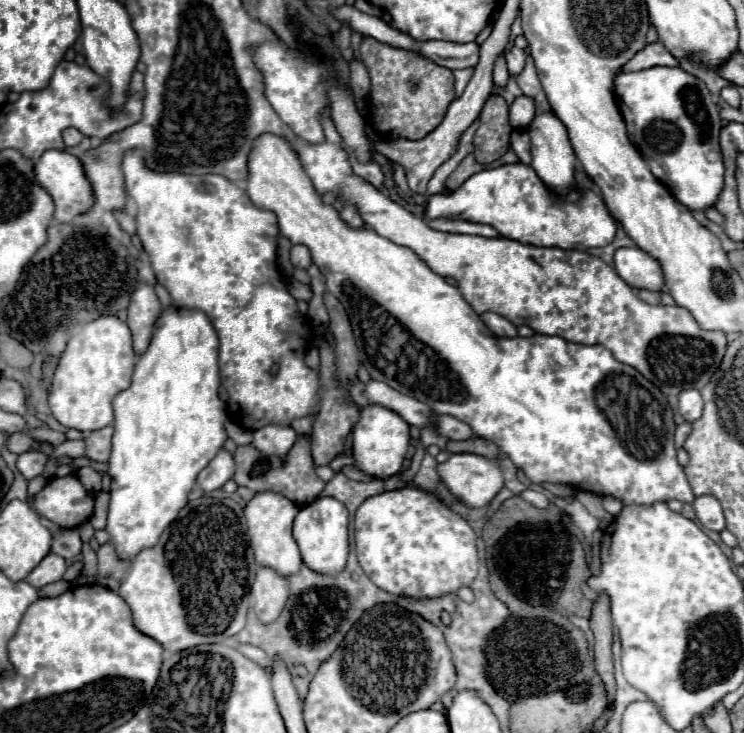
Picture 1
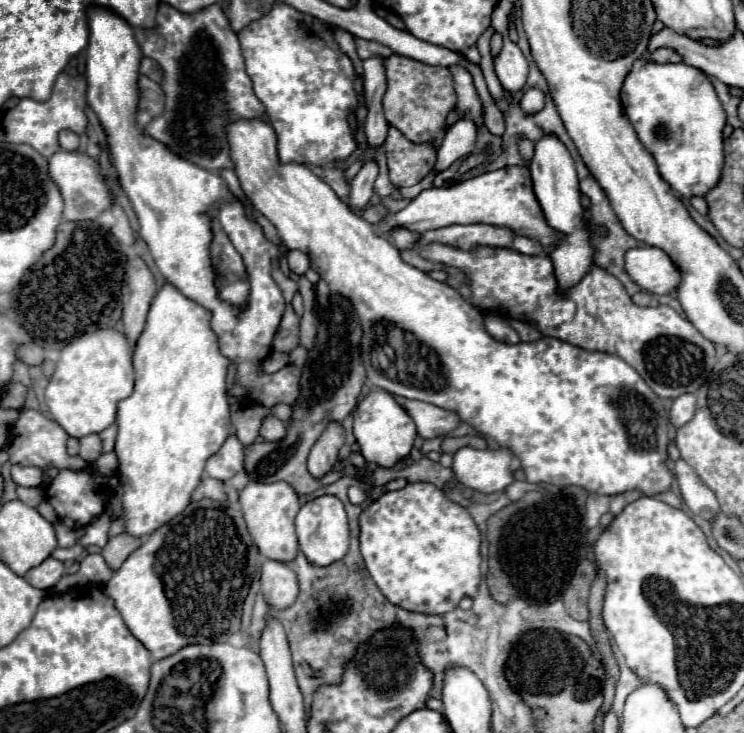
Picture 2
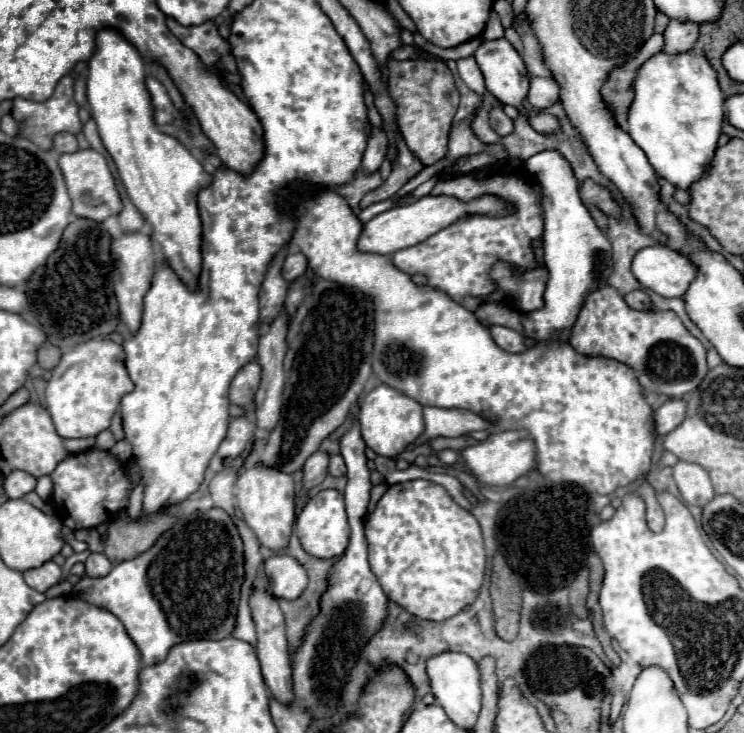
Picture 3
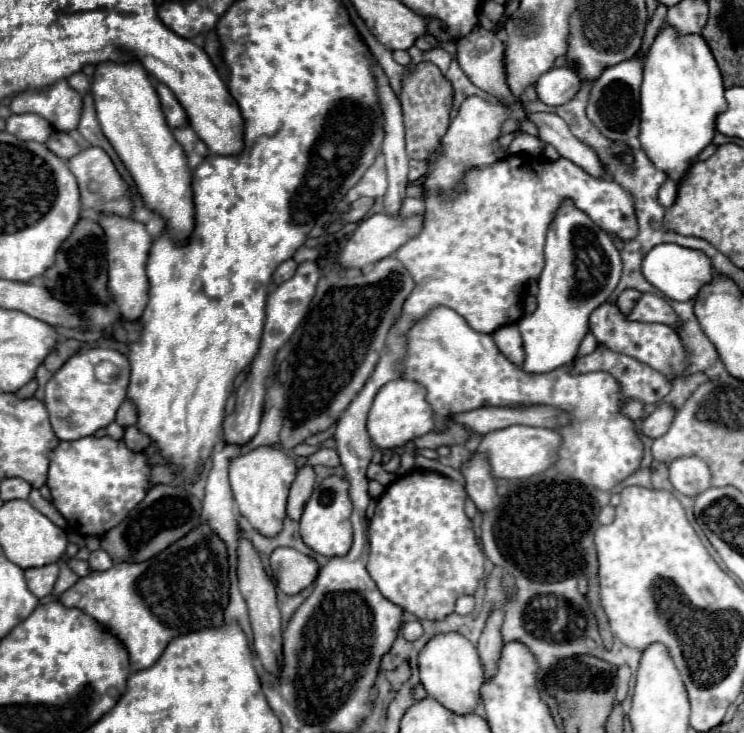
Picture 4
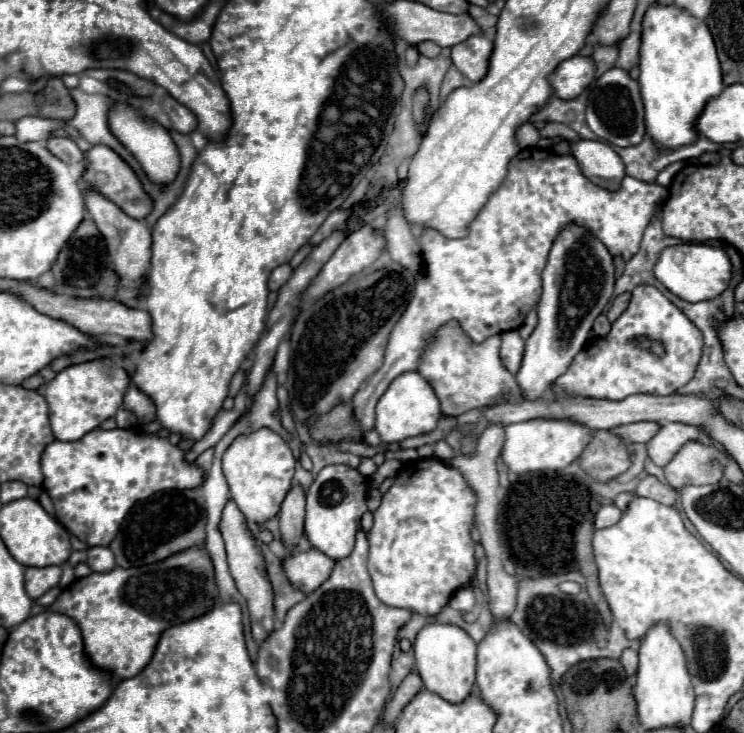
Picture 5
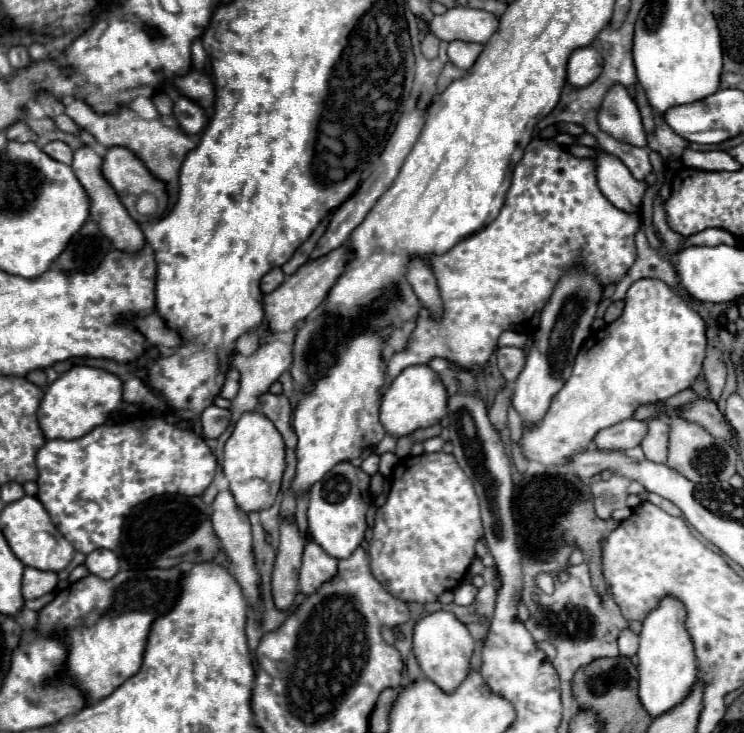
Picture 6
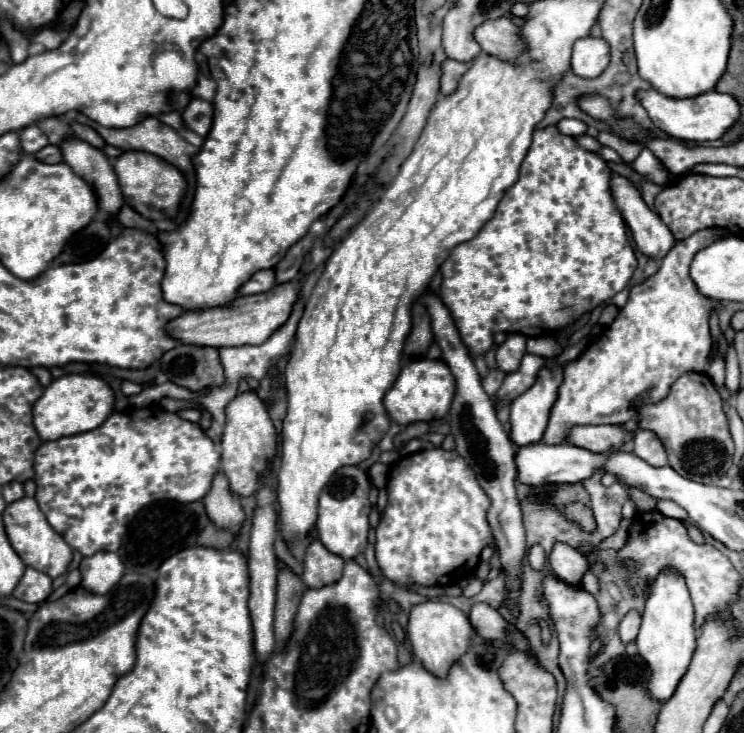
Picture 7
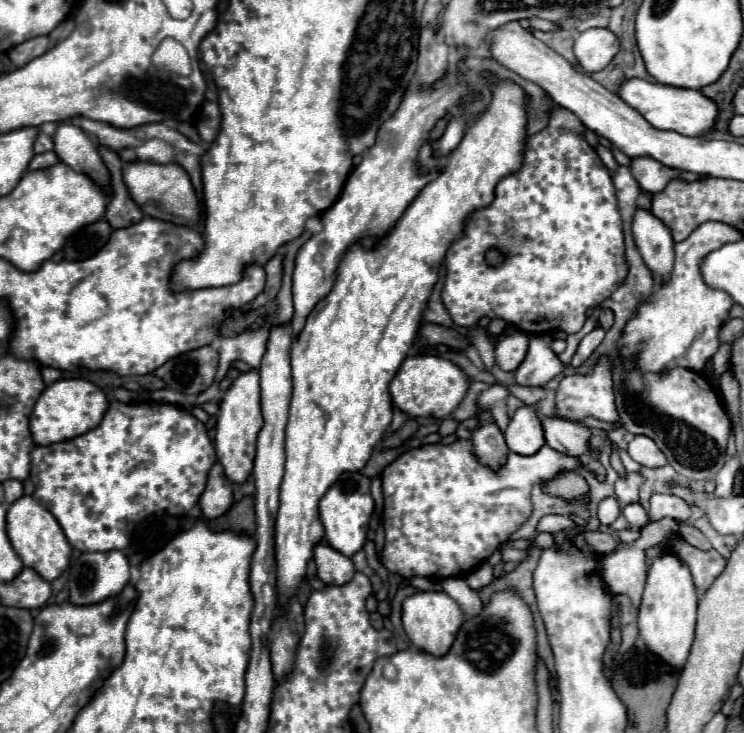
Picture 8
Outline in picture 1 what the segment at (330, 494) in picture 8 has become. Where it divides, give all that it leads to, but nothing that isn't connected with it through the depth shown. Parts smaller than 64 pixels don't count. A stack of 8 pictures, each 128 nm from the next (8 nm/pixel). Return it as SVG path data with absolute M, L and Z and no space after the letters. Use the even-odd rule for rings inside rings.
M320 496L312 504L300 508L294 520L294 538L300 546L304 564L322 574L338 574L346 566L348 558L348 510L336 498Z

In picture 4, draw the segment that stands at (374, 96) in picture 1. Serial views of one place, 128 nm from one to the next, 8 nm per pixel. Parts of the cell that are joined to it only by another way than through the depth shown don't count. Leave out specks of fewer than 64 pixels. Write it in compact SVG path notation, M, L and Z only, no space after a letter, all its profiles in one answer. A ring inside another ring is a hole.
M422 62L412 74L404 78L400 94L404 126L406 126L406 152L410 158L426 160L430 152L436 150L438 140L448 128L450 106L452 106L452 84L442 76L442 72L432 62Z

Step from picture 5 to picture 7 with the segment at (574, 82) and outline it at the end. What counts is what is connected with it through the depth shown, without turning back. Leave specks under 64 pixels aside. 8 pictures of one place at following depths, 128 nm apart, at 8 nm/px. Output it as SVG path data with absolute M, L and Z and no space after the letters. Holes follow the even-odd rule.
M586 36L576 40L572 52L572 70L582 78L596 78L610 64L610 46L604 38Z

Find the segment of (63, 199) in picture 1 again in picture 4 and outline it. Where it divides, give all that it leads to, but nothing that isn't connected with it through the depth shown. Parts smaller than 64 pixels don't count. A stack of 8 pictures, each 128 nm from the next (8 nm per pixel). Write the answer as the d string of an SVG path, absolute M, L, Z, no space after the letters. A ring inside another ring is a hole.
M90 146L90 148L82 150L80 154L76 154L74 158L70 158L68 166L78 180L80 198L82 198L84 208L92 208L94 212L112 212L118 216L132 214L134 202L132 202L130 186L124 182L124 178L120 176L114 162L110 160L110 156L104 150L98 150L98 146Z

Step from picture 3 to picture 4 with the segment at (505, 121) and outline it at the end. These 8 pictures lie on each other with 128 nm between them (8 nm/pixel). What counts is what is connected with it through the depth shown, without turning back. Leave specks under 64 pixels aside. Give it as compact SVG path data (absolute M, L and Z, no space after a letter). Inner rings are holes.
M518 134L518 136L512 140L510 148L508 148L510 154L526 152L526 154L534 154L534 156L542 154L542 150L544 150L542 140L536 138L536 136L530 136L530 134Z

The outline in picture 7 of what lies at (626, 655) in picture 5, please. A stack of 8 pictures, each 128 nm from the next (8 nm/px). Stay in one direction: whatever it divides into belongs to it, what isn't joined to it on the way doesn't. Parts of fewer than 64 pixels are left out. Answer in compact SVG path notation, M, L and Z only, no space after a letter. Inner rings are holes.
M630 610L624 616L624 620L620 622L620 628L618 628L622 642L624 644L632 642L636 638L636 634L638 634L638 628L640 628L640 612L638 610Z

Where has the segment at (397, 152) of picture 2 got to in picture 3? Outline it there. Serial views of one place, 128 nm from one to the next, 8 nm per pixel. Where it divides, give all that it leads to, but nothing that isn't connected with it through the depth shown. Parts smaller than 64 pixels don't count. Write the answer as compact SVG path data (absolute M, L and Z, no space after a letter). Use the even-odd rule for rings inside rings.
M398 136L398 160L396 160L396 164L392 166L392 174L388 176L388 180L386 180L380 188L372 190L370 196L364 196L364 198L362 198L360 208L364 210L364 208L368 208L368 206L374 204L374 202L380 202L380 200L386 200L386 198L394 196L394 194L396 194L416 172L420 172L422 168L424 168L422 162L406 148L402 136Z

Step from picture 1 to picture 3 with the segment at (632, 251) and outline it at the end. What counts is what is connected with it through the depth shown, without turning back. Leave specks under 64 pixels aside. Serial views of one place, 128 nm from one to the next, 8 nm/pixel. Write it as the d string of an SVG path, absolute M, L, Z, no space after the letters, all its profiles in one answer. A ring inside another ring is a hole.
M656 244L656 246L650 246L650 248L642 248L634 256L632 272L644 288L650 288L664 298L680 298L690 288L690 282L694 282L694 278L698 274L698 268L694 266L694 262L690 262L690 258L686 254L670 250L664 244Z

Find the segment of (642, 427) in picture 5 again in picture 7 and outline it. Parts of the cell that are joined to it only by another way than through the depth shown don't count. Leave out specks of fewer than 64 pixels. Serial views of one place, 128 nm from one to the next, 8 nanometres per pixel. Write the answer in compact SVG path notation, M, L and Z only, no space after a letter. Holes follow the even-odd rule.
M572 426L566 442L590 452L604 452L608 448L620 448L628 436L620 426Z

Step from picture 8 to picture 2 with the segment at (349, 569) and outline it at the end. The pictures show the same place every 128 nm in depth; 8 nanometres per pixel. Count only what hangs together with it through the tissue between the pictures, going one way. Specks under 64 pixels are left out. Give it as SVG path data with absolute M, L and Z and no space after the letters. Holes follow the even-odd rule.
M266 560L262 564L262 594L274 608L286 608L298 598L298 576L284 562Z

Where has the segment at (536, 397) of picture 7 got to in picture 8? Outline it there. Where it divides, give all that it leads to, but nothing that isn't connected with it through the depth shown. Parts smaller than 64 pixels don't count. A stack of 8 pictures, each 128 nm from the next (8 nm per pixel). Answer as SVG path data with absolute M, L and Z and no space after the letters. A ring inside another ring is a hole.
M530 406L520 408L512 416L504 436L510 452L522 454L522 456L536 454L544 446L544 432L542 432L540 418L536 410Z

